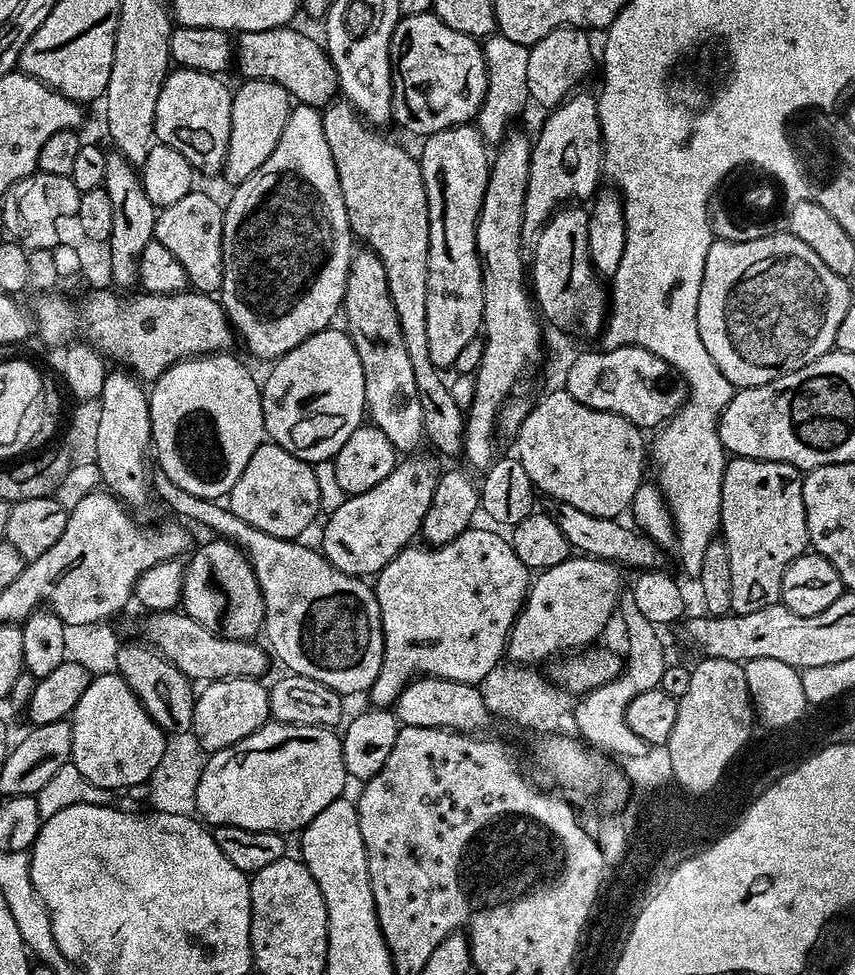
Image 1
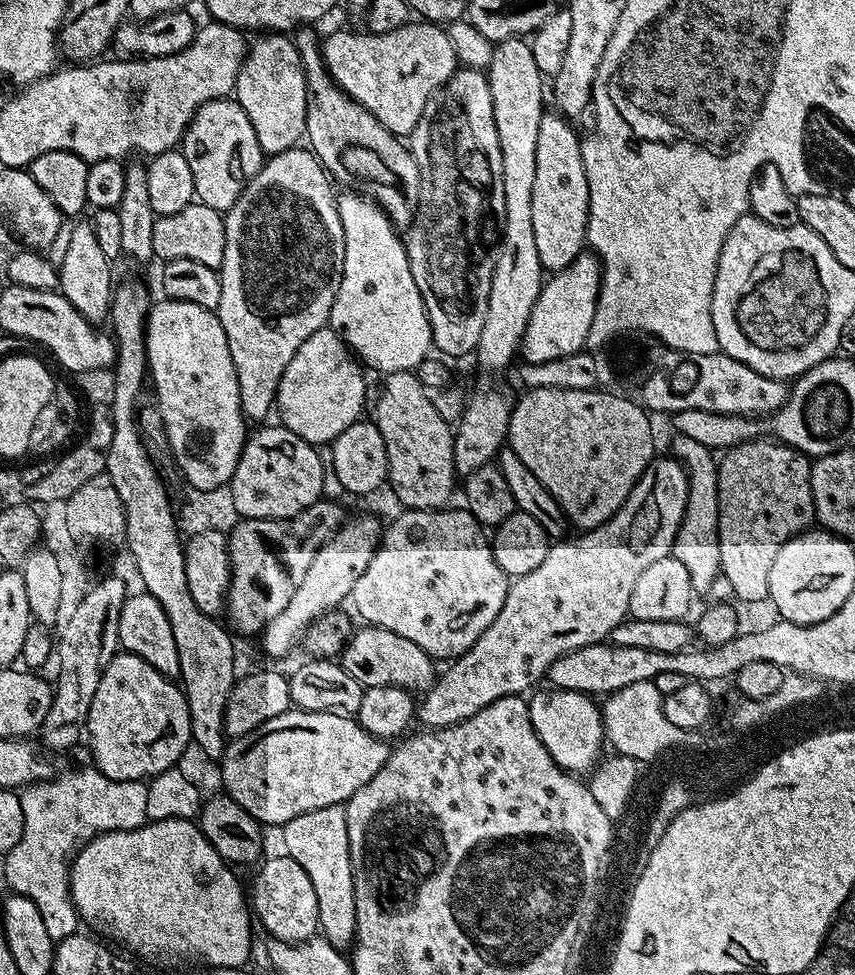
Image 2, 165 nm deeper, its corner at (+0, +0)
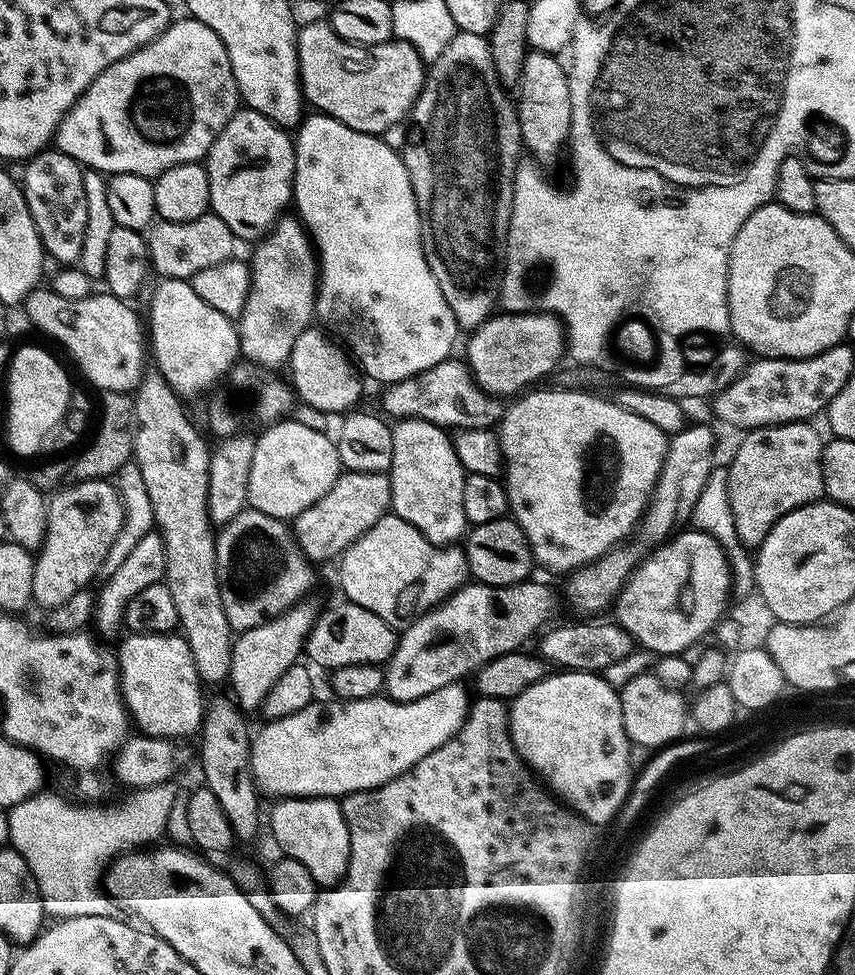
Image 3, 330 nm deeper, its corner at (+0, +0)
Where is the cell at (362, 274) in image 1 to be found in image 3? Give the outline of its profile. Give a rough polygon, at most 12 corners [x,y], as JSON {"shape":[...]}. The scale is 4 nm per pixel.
{"shape":[[397,419],[391,511],[431,544],[469,531],[465,470],[434,422]]}

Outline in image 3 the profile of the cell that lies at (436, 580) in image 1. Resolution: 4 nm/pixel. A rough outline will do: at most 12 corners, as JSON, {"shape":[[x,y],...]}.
{"shape":[[383,516],[339,557],[340,588],[407,626],[469,579],[460,546]]}

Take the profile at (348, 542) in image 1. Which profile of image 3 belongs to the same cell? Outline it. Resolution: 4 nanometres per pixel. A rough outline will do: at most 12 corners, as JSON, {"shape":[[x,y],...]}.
{"shape":[[309,602],[239,633],[227,683],[245,713],[301,659]]}

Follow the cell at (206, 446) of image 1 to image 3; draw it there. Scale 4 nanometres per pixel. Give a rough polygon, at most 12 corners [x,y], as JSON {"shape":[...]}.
{"shape":[[161,279],[146,312],[150,356],[182,398],[215,389],[240,333]]}

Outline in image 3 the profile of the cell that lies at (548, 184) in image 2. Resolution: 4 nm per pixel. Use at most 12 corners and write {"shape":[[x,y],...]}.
{"shape":[[529,51],[515,101],[525,149],[548,160],[572,125],[568,69]]}

